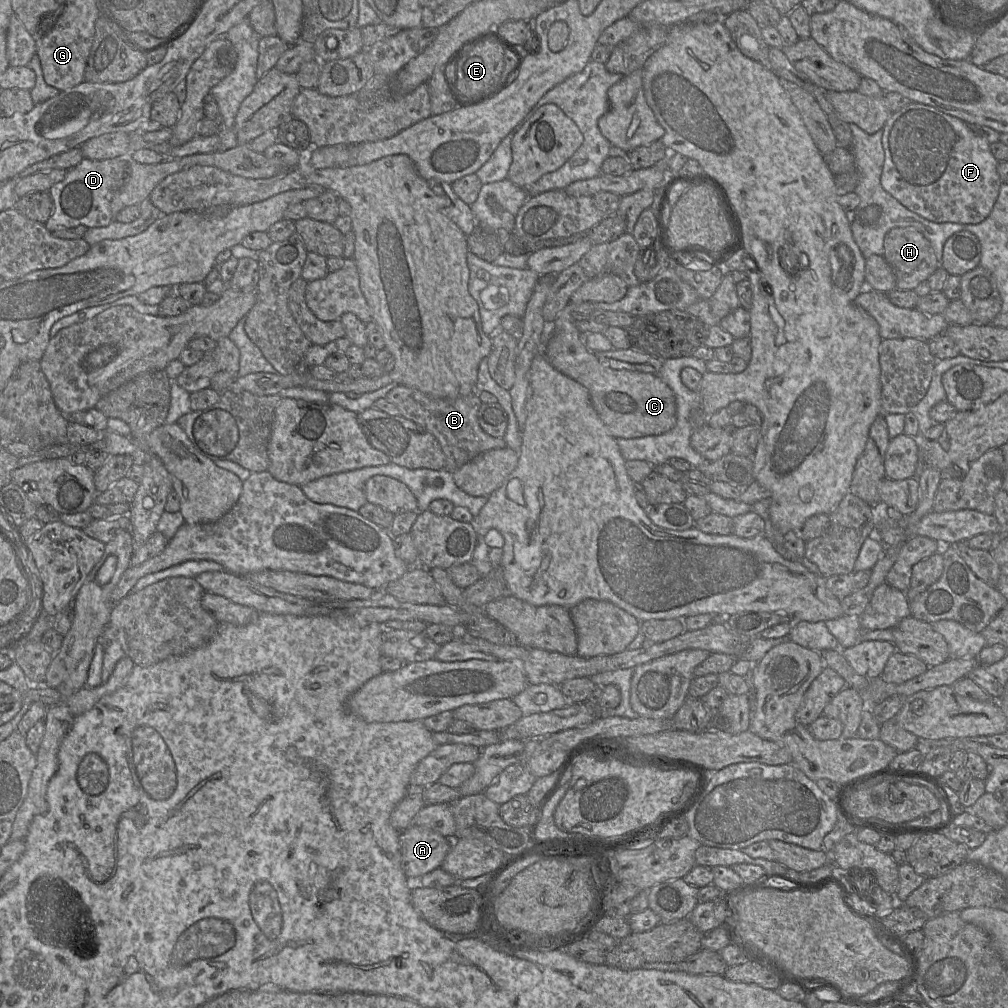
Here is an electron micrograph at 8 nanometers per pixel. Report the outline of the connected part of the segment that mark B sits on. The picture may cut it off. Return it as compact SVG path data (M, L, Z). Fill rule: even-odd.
M398 385L390 390L385 398L398 408L402 417L423 427L437 439L446 458L444 470L452 474L483 452L507 447L503 438L490 436L479 425L478 410L481 401L477 393L447 399Z

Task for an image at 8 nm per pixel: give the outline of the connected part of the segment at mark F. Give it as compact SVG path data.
M917 102L892 113L882 130L885 159L881 185L903 206L935 223L979 224L988 217L1003 182L986 138L973 132L963 120Z

